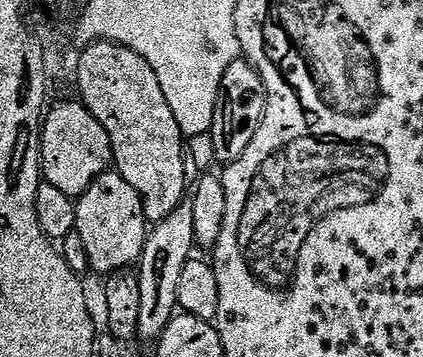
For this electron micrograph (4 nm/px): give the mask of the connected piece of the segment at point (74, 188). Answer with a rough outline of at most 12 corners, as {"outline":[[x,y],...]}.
{"outline":[[83,102],[42,120],[43,182],[79,197],[113,166]]}

